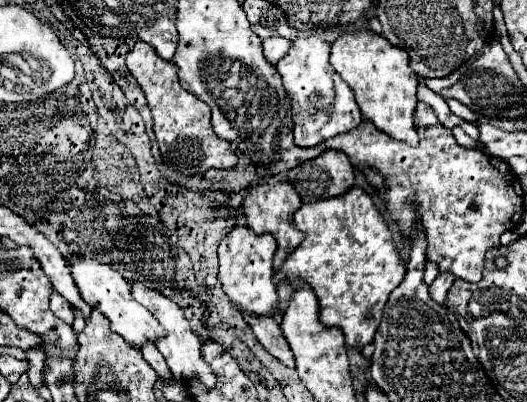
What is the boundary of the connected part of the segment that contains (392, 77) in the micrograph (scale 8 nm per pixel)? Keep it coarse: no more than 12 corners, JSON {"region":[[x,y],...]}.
{"region":[[372,30],[340,34],[330,64],[366,120],[418,144],[418,76]]}

